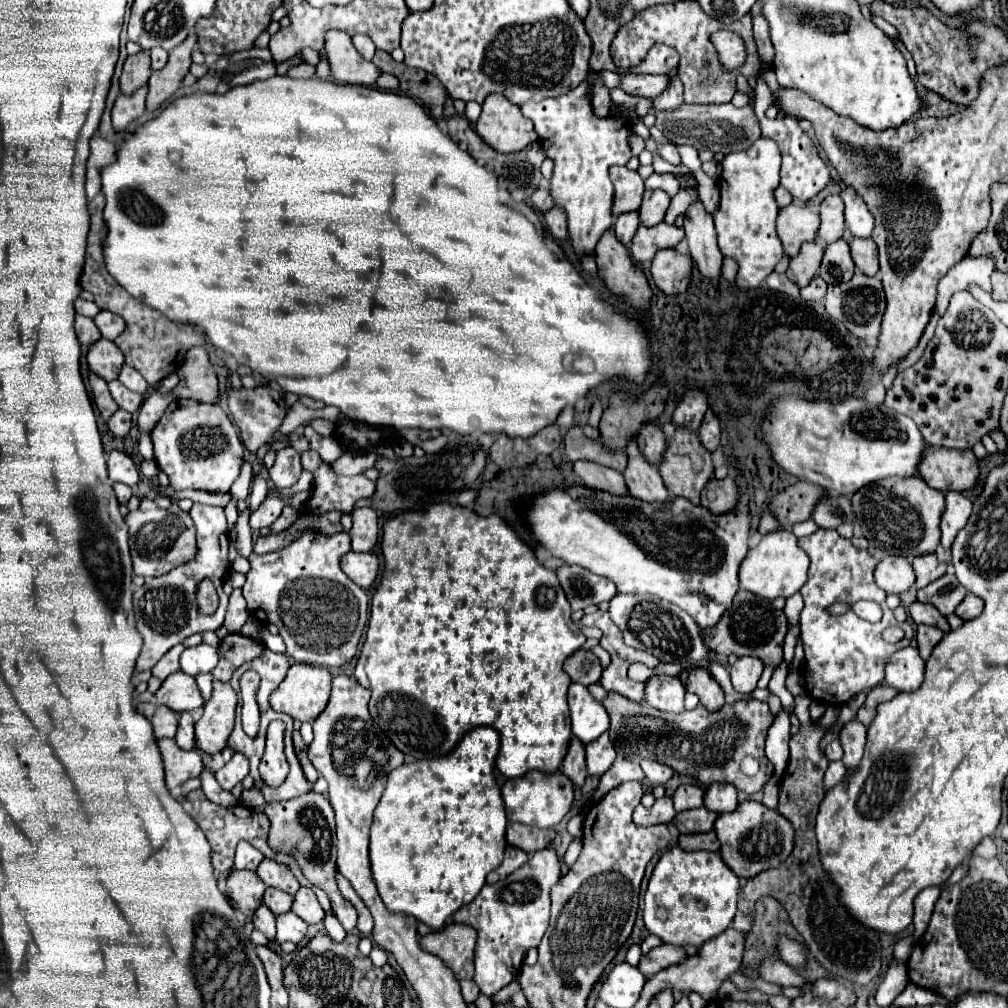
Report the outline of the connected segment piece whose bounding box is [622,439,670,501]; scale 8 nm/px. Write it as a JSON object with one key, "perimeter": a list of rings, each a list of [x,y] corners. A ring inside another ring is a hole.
{"perimeter":[[[630,439],[626,445],[626,455],[628,455],[628,465],[624,469],[624,481],[630,493],[636,497],[642,497],[646,501],[666,501],[670,499],[670,493],[666,491],[662,477],[658,473],[656,465],[650,465],[642,451],[638,449],[638,443]]]}

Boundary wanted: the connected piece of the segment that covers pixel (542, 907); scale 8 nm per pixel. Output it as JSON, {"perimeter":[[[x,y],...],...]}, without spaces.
{"perimeter":[[[536,851],[522,869],[516,869],[496,883],[486,883],[470,905],[464,905],[452,915],[456,923],[466,923],[478,933],[474,983],[480,987],[480,993],[494,997],[502,987],[518,977],[526,951],[540,945],[550,917],[548,893],[560,879],[560,869],[562,863],[554,851]]]}

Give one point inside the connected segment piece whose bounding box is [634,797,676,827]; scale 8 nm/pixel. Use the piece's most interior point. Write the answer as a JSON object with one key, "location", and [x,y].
{"location":[663,811]}

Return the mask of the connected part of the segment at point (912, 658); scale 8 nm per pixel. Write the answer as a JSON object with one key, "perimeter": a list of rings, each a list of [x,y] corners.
{"perimeter":[[[904,647],[884,667],[886,683],[898,691],[916,691],[924,681],[924,661],[916,647]]]}

